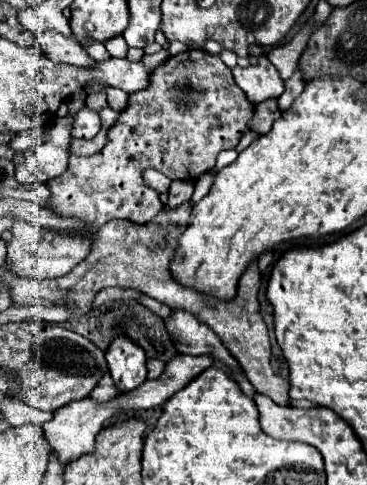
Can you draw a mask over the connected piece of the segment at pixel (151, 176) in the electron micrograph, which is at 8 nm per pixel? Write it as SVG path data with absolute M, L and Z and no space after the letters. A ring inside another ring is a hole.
M148 168L146 172L144 172L144 180L146 180L146 184L150 186L150 188L154 188L156 192L168 192L168 188L170 188L170 178L166 178L162 172L158 172L158 170L152 170L152 168Z

